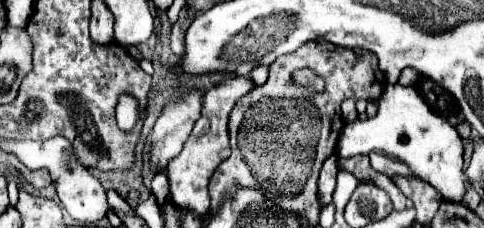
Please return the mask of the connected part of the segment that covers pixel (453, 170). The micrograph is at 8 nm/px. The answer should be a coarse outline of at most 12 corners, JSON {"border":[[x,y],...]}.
{"border":[[386,85],[346,123],[340,157],[392,155],[450,203],[468,191],[462,137],[418,87]]}

